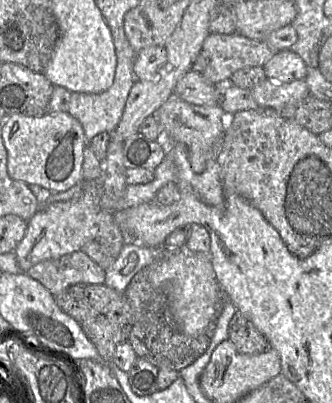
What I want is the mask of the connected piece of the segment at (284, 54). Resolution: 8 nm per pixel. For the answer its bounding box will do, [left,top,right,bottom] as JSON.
[265,50,307,83]

